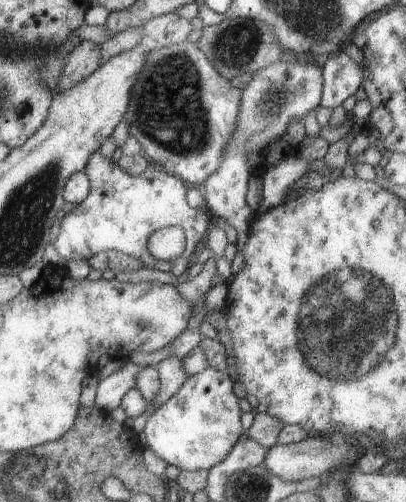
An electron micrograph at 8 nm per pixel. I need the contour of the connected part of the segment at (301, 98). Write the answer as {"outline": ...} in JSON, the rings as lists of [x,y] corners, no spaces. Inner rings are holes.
{"outline":[[[292,56],[289,62],[278,60],[255,73],[248,74],[248,77],[249,82],[240,90],[236,122],[222,150],[217,169],[209,174],[200,186],[205,200],[205,211],[212,219],[222,217],[237,233],[237,252],[230,263],[232,275],[242,268],[241,250],[249,231],[250,220],[256,214],[245,203],[248,178],[253,173],[248,164],[250,157],[265,152],[268,145],[280,138],[284,139],[290,119],[301,120],[305,114],[319,106],[322,98],[322,69],[315,64],[306,64],[302,58]]]}

